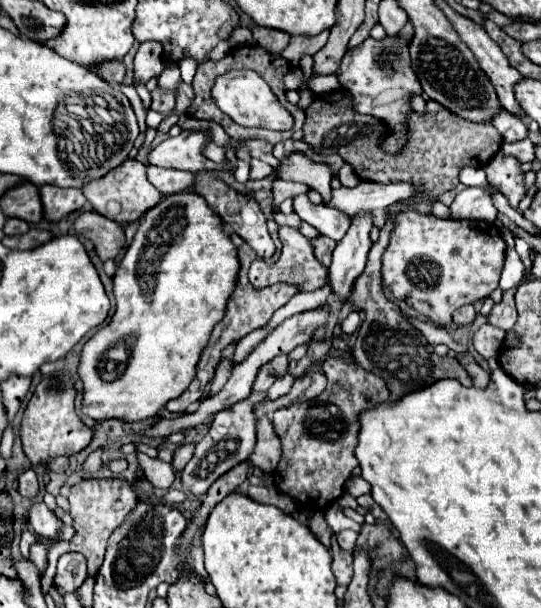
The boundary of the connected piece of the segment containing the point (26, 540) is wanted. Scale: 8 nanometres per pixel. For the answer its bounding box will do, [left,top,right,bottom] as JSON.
[19,522,37,558]

